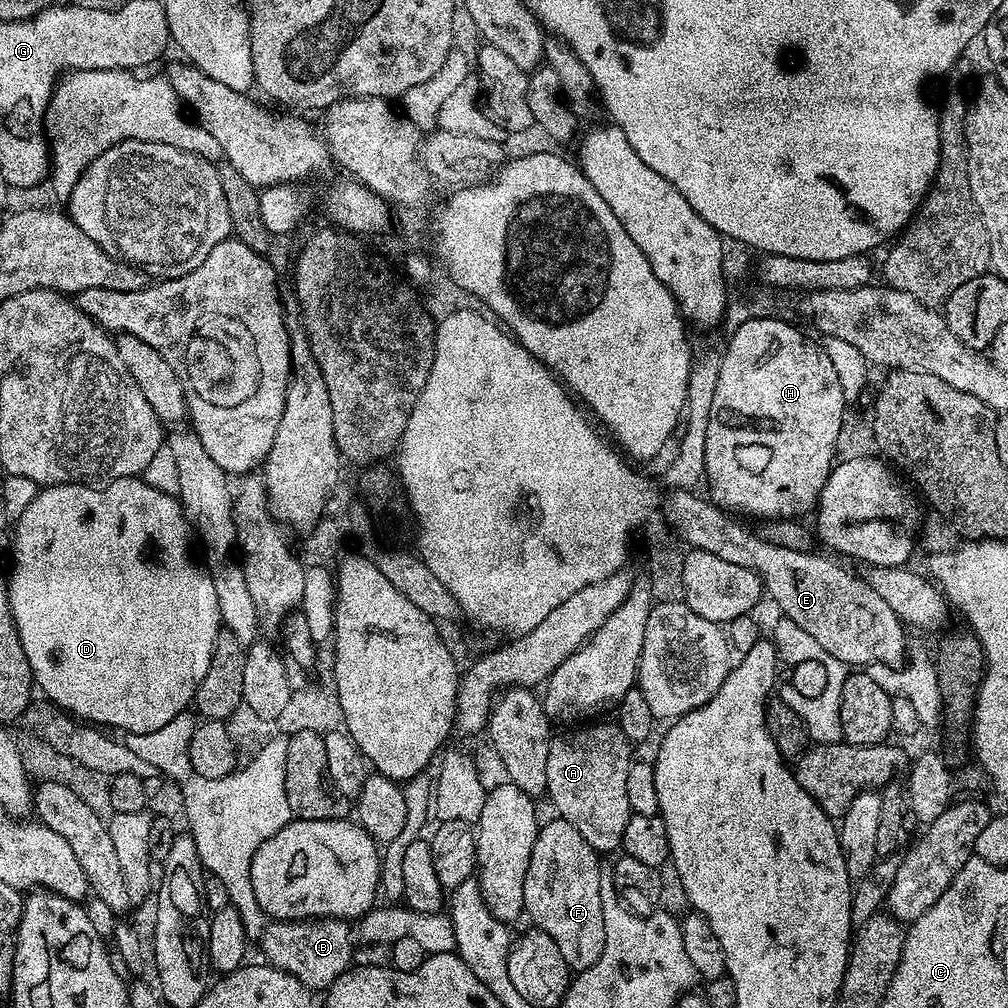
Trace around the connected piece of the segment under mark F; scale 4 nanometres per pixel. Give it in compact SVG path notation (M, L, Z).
M562 819L540 826L534 850L530 854L530 866L526 870L524 883L524 911L535 927L554 938L558 951L572 970L594 966L606 942L600 860L590 842L586 842L586 838L582 838L582 834L578 834L570 822Z

